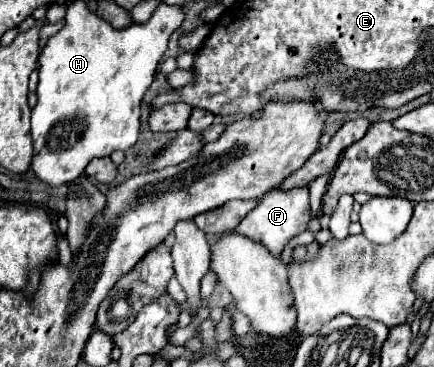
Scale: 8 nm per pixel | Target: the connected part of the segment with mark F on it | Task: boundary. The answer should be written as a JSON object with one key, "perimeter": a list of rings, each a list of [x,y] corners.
{"perimeter":[[[308,186],[290,188],[290,190],[276,188],[276,190],[270,190],[268,194],[264,194],[260,204],[240,222],[240,226],[236,226],[234,232],[244,234],[244,236],[252,238],[254,242],[264,244],[274,256],[280,256],[284,246],[294,236],[308,230],[310,220],[312,220],[312,214],[310,214],[310,202],[308,202]]]}

